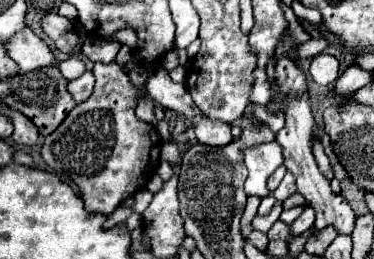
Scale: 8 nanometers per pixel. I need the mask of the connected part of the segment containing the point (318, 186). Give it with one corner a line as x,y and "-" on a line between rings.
302,92
302,94
296,94
296,96
290,94
286,98
284,118
286,118
286,124
276,134
276,142
284,148
284,166
296,176
297,192
300,192
306,198
306,202
310,202
310,206
316,212
316,224
314,224
316,230
324,230
326,226
332,226
332,228
336,228
338,234
352,234
356,214
340,194
338,196
332,194
330,182
318,170
314,154
312,154
314,116
312,116
312,106
310,106
310,94
308,92

